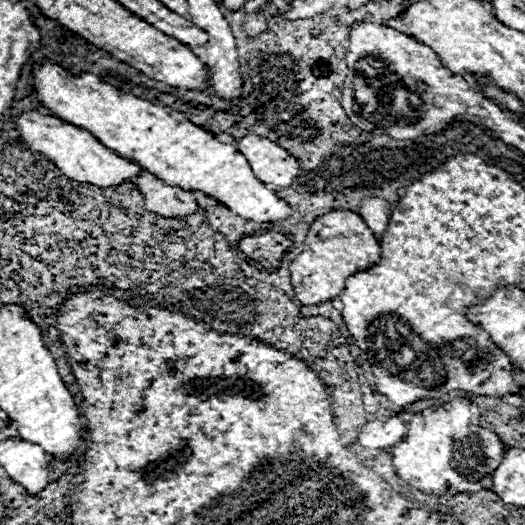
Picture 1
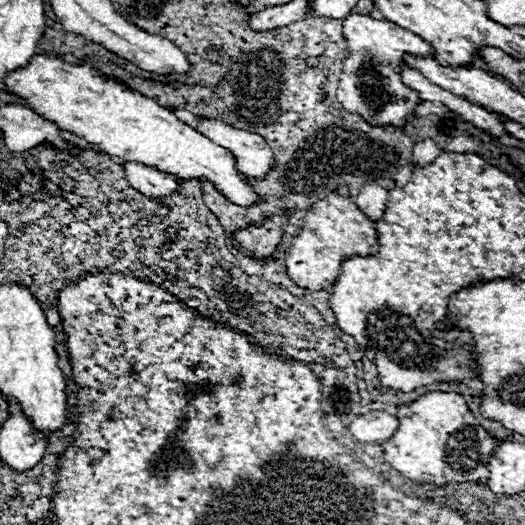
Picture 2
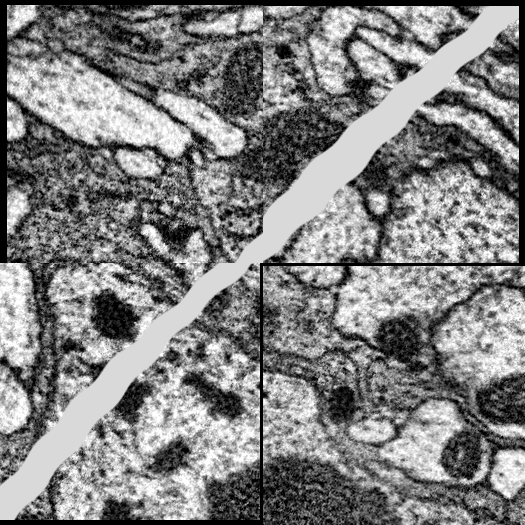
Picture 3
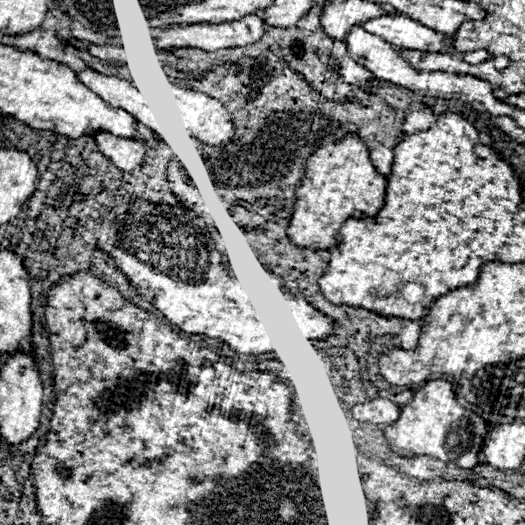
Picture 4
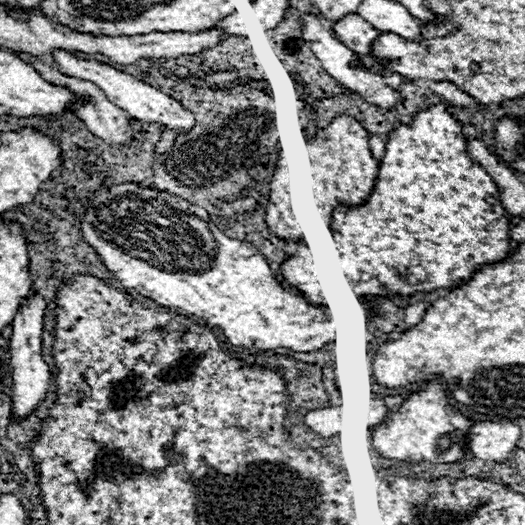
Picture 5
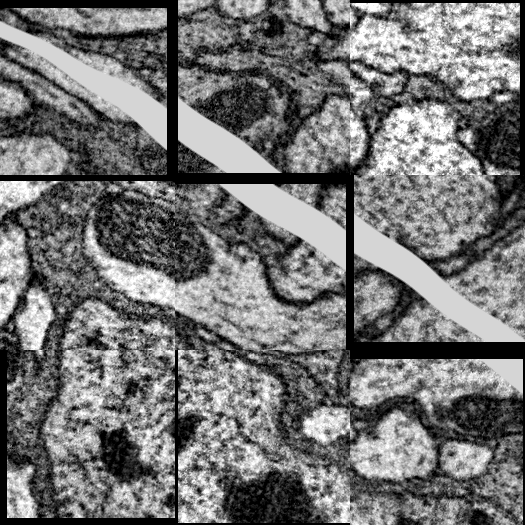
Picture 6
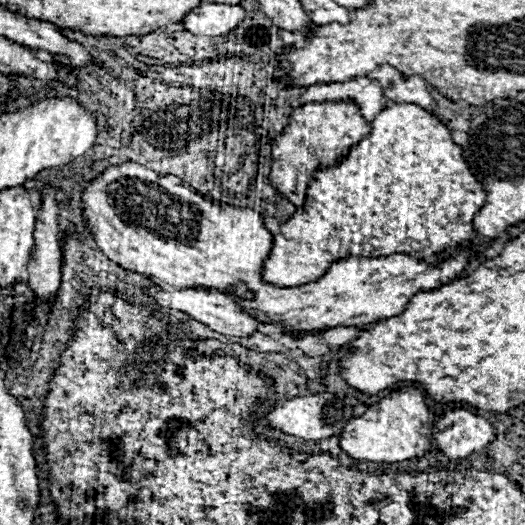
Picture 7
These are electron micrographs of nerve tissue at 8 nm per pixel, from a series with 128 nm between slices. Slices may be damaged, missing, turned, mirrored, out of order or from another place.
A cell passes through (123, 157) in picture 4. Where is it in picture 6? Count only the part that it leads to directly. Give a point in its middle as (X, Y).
(40, 89)

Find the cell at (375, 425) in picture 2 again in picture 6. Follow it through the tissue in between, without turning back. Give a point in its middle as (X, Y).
(325, 424)

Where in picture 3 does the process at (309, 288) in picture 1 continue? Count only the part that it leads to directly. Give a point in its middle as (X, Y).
(341, 229)

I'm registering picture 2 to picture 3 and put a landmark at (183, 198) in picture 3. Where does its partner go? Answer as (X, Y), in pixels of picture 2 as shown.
(183, 200)

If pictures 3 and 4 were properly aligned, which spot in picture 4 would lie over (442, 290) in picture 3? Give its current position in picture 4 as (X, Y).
(445, 269)

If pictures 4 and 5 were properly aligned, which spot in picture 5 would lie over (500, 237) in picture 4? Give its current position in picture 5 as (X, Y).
(490, 241)

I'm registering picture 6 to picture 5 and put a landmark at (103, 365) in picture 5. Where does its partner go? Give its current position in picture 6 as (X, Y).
(113, 365)

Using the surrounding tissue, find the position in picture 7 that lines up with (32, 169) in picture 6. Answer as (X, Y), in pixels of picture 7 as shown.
(46, 153)

